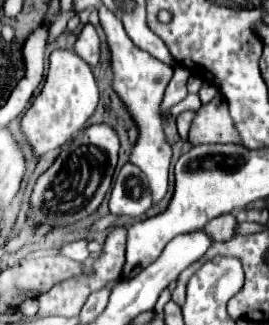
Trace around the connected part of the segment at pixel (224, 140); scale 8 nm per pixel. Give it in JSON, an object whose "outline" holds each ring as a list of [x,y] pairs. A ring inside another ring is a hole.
{"outline":[[[217,94],[209,104],[203,104],[191,124],[189,132],[191,144],[209,144],[209,142],[221,142],[221,144],[243,145],[236,128],[233,128],[227,100]]]}

